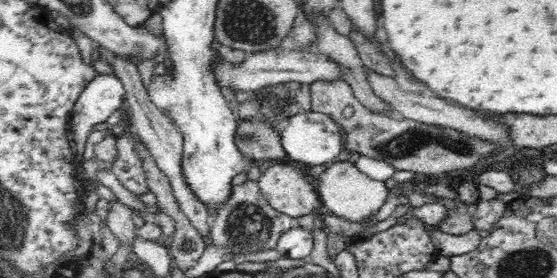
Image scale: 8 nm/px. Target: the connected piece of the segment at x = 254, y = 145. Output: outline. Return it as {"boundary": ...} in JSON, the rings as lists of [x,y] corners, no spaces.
{"boundary":[[[256,118],[239,120],[236,145],[251,160],[281,160],[287,154],[280,142],[279,130]]]}

